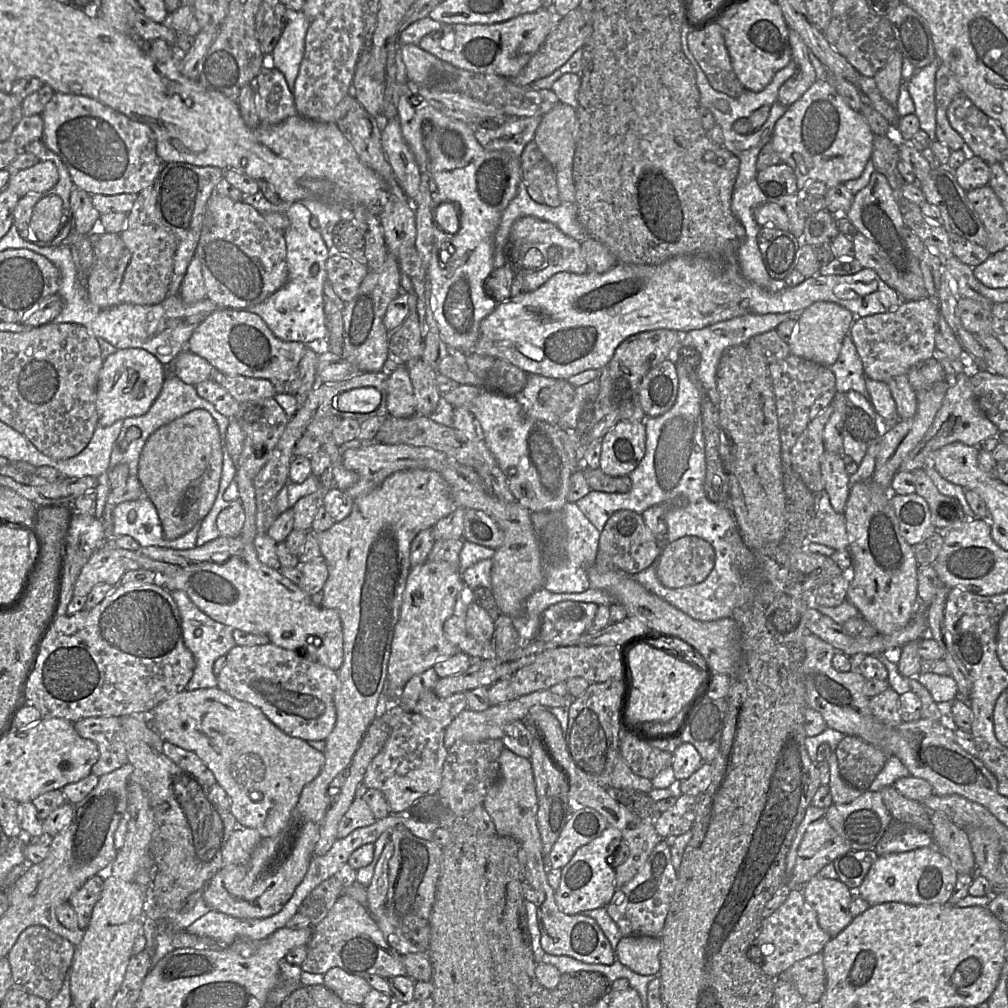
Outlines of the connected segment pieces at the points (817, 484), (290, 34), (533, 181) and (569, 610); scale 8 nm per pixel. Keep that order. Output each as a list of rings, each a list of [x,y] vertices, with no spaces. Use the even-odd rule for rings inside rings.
[[[829,405],[810,420],[791,449],[790,467],[813,493],[824,490],[820,466],[821,458],[826,451],[823,432],[832,412],[833,407]]]
[[[286,8],[288,23],[282,29],[272,53],[265,55],[269,63],[285,76],[292,92],[304,56],[305,39],[311,20],[301,11]]]
[[[535,140],[530,141],[520,156],[522,180],[526,184],[537,186],[544,197],[544,204],[550,207],[560,206],[556,173],[554,168],[539,150]]]
[[[564,600],[549,606],[541,616],[538,639],[554,642],[558,646],[573,645],[587,632],[592,623],[597,605],[573,600]]]

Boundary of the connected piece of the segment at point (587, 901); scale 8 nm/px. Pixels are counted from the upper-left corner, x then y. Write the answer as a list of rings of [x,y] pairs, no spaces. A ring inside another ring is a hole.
[[[609,826],[599,837],[580,847],[571,860],[561,869],[560,884],[555,890],[554,896],[563,913],[576,915],[585,910],[606,907],[609,904],[617,889],[615,871],[611,862],[621,840],[621,831]]]

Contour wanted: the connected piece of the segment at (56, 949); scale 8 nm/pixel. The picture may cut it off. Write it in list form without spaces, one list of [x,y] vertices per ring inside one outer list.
[[[30,926],[18,937],[7,955],[11,966],[12,986],[52,1000],[60,991],[72,965],[76,946],[44,926]]]

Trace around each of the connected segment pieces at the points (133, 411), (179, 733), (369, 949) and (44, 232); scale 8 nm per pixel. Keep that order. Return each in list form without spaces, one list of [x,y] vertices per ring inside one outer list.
[[[142,348],[117,349],[103,360],[97,385],[98,425],[109,426],[119,419],[145,414],[159,396],[166,368],[153,354]]]
[[[218,686],[185,689],[158,703],[148,717],[150,726],[163,741],[194,752],[202,760],[229,796],[229,812],[239,827],[254,829],[262,838],[275,836],[286,826],[303,787],[319,774],[324,764],[322,752],[284,733],[259,708],[236,699]]]
[[[346,893],[338,897],[327,916],[313,927],[306,948],[307,957],[300,965],[305,972],[324,975],[329,969],[339,967],[361,977],[370,974],[386,979],[407,976],[403,962],[405,955],[399,954],[387,943],[367,908]]]
[[[58,195],[41,198],[34,206],[30,228],[42,241],[52,240],[60,226],[63,215],[63,201]]]

